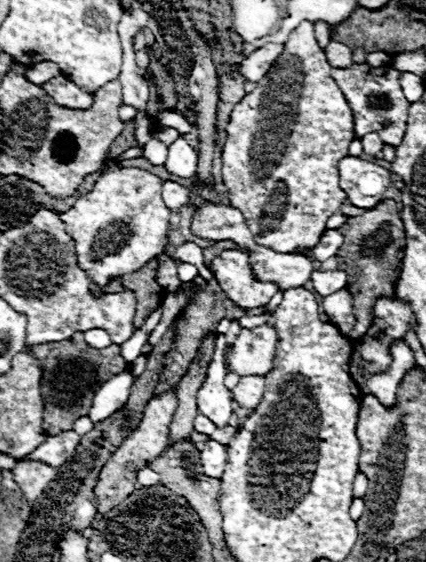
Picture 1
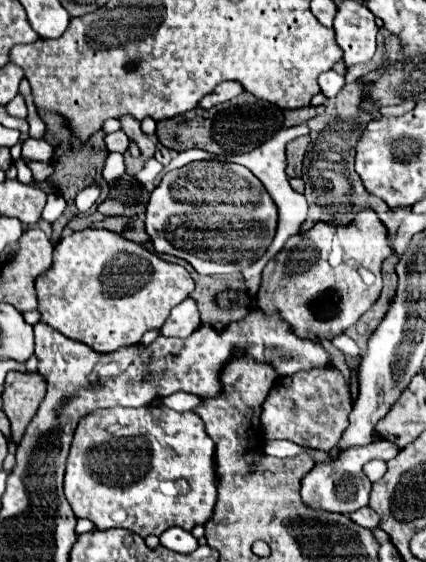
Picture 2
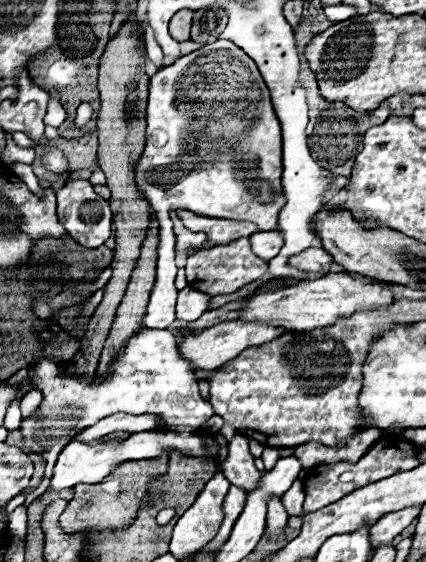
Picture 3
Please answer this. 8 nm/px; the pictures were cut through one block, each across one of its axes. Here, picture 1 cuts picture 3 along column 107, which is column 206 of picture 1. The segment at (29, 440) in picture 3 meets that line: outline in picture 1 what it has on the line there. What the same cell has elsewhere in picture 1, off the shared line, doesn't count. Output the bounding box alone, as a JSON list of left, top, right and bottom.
[198,334,232,428]

